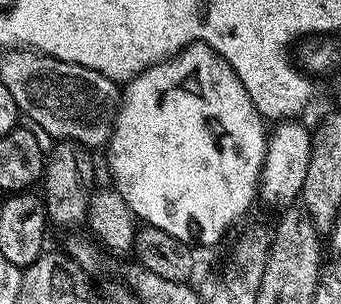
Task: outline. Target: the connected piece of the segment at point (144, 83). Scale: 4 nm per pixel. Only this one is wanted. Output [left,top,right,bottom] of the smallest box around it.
[107,44,267,246]

